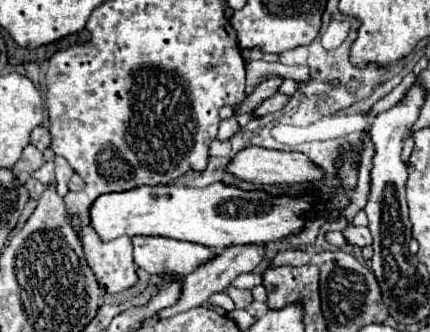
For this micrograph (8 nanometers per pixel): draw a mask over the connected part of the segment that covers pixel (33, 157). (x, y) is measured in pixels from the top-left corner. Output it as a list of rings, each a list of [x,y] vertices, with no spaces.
[[[28,145],[22,153],[22,159],[16,163],[18,171],[26,171],[26,173],[34,173],[36,169],[40,169],[44,165],[44,157],[42,151],[38,151],[34,145]]]

